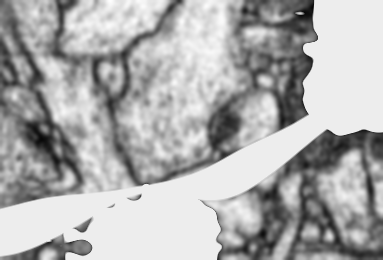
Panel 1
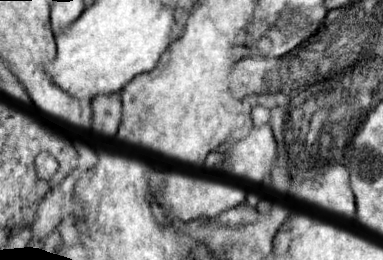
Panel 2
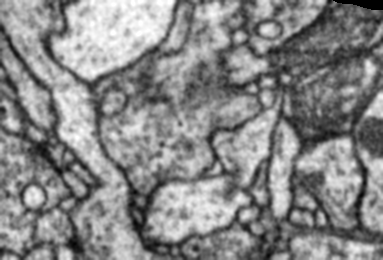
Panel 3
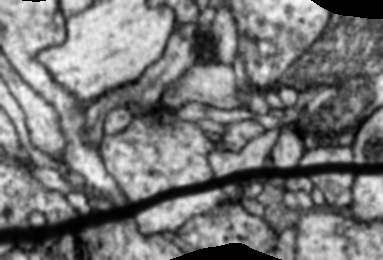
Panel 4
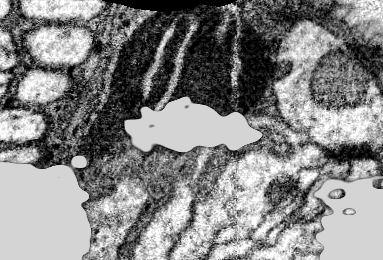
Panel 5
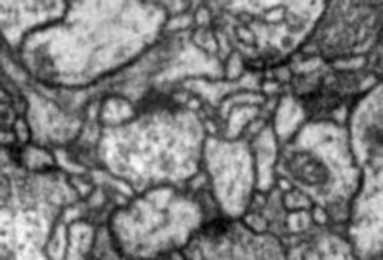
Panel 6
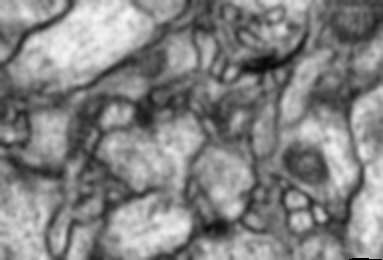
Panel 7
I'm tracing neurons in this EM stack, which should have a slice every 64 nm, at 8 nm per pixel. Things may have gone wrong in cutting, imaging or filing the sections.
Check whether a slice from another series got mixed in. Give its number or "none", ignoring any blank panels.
5

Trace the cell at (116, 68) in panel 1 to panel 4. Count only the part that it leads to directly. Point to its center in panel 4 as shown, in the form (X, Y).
(118, 120)

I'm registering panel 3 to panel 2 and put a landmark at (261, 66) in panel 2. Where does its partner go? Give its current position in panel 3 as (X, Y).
(268, 48)

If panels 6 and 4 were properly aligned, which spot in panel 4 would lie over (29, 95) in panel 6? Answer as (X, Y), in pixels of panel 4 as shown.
(31, 110)

